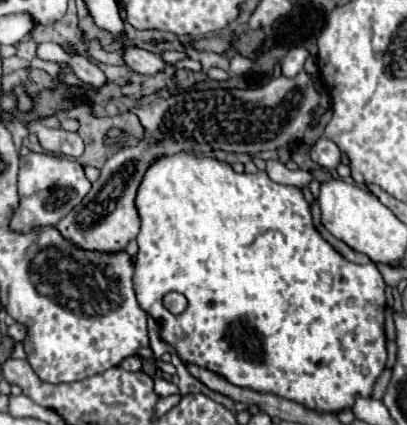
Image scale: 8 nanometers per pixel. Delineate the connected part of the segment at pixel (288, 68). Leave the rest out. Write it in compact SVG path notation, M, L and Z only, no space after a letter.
M295 47L287 53L287 57L281 63L281 73L285 77L295 77L299 71L303 71L305 59L309 57L309 51L305 47Z

